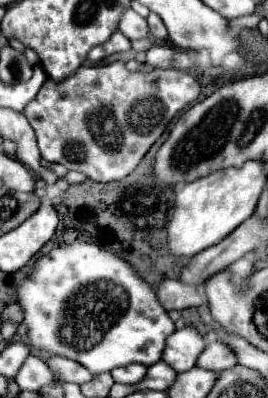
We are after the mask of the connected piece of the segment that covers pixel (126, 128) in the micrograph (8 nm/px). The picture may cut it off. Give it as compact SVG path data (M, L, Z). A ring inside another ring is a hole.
M124 62L104 66L82 64L66 80L46 80L38 98L26 106L26 118L36 132L40 154L68 170L84 172L96 182L126 178L164 134L174 116L200 94L200 84L188 72L130 72Z

